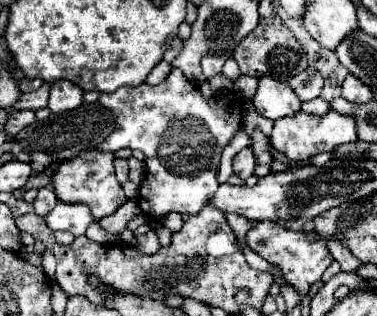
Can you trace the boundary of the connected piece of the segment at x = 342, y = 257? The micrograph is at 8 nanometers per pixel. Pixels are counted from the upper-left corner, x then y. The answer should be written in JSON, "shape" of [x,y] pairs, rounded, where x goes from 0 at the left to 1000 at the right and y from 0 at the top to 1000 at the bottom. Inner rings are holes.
{"shape":[[[873,766],[873,797],[878,797],[878,810],[905,835],[905,854],[910,861],[947,861],[947,848],[958,842],[958,829],[905,772],[905,766]]]}

